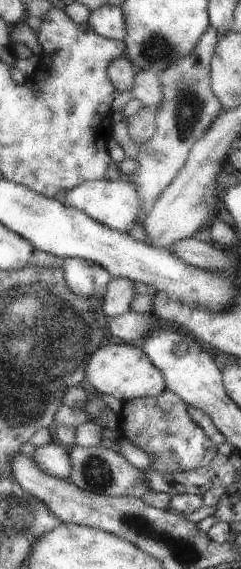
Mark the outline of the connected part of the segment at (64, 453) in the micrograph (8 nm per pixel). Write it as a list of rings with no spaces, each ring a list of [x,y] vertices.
[[[59,441],[35,447],[35,453],[31,459],[38,467],[60,479],[68,479],[72,473],[72,461],[70,461],[70,447],[64,446]]]

